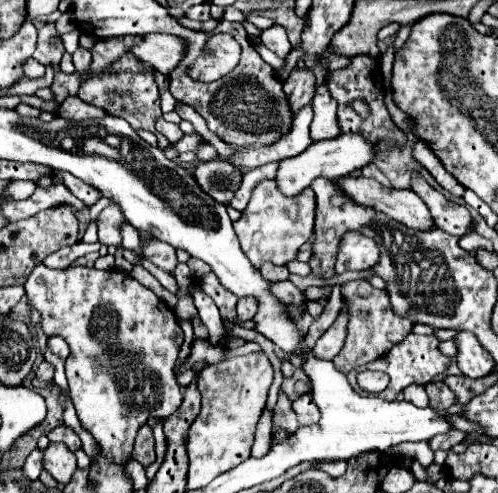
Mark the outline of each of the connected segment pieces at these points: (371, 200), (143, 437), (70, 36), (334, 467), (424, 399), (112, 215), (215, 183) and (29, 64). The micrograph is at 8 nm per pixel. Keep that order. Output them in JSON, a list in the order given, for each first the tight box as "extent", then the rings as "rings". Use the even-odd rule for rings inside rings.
[{"extent":[336,178,436,230],"rings":[[[340,178],[336,180],[340,188],[358,204],[370,206],[378,212],[384,212],[386,216],[406,224],[412,230],[432,230],[436,228],[436,222],[424,204],[424,200],[412,192],[412,190],[396,190],[386,188],[376,180],[370,178]]]},{"extent":[134,424,156,468],"rings":[[[144,424],[138,430],[136,436],[136,444],[134,444],[134,458],[146,468],[156,460],[156,450],[154,450],[154,434],[152,434],[152,426]]]},{"extent":[64,28,80,54],"rings":[[[74,28],[72,32],[68,32],[68,34],[64,34],[64,48],[66,48],[66,52],[68,54],[74,54],[74,50],[78,48],[78,38],[80,38],[80,28]]]},{"extent":[312,460,346,476],"rings":[[[330,460],[330,462],[316,462],[312,468],[324,470],[330,476],[342,476],[346,472],[346,462],[344,460]]]},{"extent":[404,384,429,408],"rings":[[[416,384],[408,386],[408,388],[404,390],[404,398],[419,408],[429,406],[429,397],[428,394],[426,394],[426,390],[424,390],[424,386],[416,386]]]},{"extent":[98,204,126,246],"rings":[[[110,204],[108,208],[104,208],[98,216],[98,236],[100,242],[106,246],[118,246],[122,242],[122,234],[120,228],[126,224],[124,214],[116,208],[116,204]]]},{"extent":[192,158,242,204],"rings":[[[220,158],[198,162],[192,174],[196,176],[200,188],[204,188],[204,192],[220,204],[230,204],[242,184],[242,170]]]},{"extent":[24,58,46,78],"rings":[[[28,58],[26,64],[24,64],[24,72],[26,72],[28,78],[42,78],[44,72],[46,72],[46,68],[44,68],[44,64],[36,62],[34,58]]]}]

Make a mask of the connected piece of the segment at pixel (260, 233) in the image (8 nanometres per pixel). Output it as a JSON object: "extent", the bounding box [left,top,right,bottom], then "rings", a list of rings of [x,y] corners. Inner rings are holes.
{"extent":[234,180,316,268],"rings":[[[264,180],[256,184],[246,210],[234,222],[234,230],[248,260],[256,268],[260,268],[262,262],[272,262],[278,266],[286,266],[288,262],[292,262],[300,246],[308,242],[314,232],[314,208],[316,200],[310,188],[306,188],[298,196],[284,196],[276,188],[276,180]]]}

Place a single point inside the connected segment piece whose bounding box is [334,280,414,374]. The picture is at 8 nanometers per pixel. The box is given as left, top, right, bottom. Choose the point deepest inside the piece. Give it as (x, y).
(373, 328)

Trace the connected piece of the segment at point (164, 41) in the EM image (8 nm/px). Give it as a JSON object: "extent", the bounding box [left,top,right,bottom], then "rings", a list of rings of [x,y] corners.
{"extent":[130,34,184,74],"rings":[[[146,34],[130,52],[160,74],[170,74],[184,58],[184,40],[170,34]]]}

